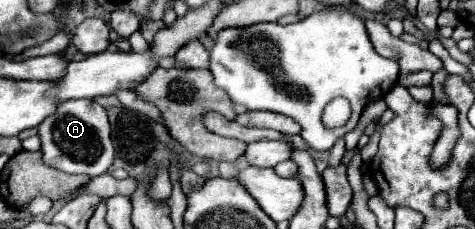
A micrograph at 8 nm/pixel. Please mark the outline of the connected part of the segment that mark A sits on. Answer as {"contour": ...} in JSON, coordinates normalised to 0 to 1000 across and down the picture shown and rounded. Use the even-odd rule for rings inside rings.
{"contour":[[[164,432],[164,441],[126,450],[118,502],[84,537],[80,572],[84,572],[80,590],[88,616],[93,712],[135,755],[168,747],[185,773],[206,773],[206,764],[219,764],[240,712],[240,633],[232,607],[227,493],[202,441]]]}

